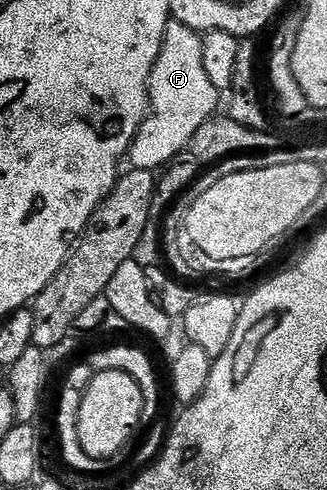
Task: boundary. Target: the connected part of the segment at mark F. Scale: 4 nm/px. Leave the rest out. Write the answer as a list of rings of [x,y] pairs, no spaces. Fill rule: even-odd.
[[[171,20],[166,25],[160,56],[150,73],[150,108],[134,143],[128,162],[136,170],[157,171],[175,161],[205,122],[215,117],[220,92],[204,72],[202,34]]]

